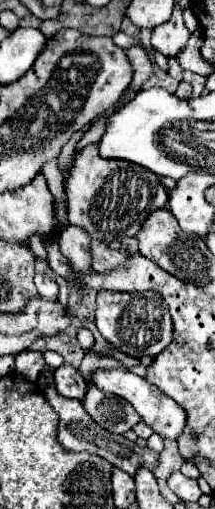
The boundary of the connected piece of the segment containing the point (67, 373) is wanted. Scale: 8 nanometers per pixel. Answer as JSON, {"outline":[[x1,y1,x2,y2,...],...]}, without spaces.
{"outline":[[68,363,60,365,54,371,54,387,62,397,82,399,86,395,86,381,84,377]]}

